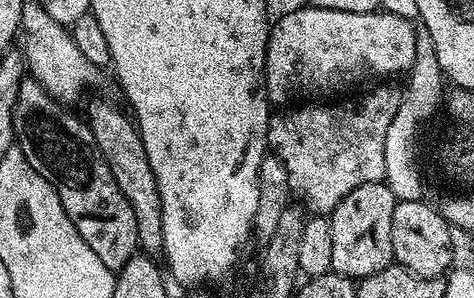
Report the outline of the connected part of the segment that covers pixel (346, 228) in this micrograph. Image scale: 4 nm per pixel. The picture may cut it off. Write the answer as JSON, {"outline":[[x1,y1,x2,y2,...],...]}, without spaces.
{"outline":[[386,182,358,185,354,193,346,193,339,205,332,210,330,222,333,235,333,272,347,275,353,281,378,273,393,262,390,241,390,221,394,217,397,197]]}

